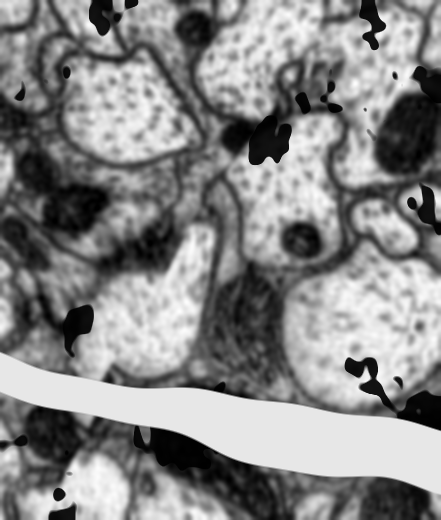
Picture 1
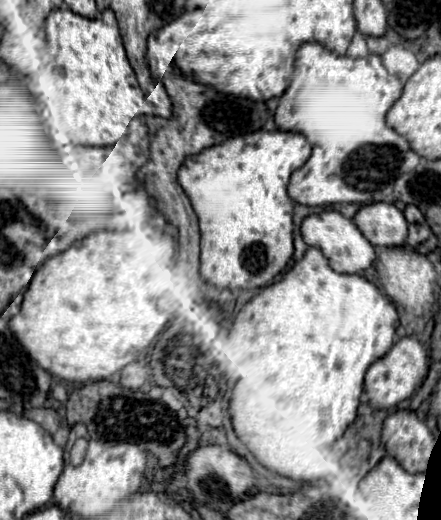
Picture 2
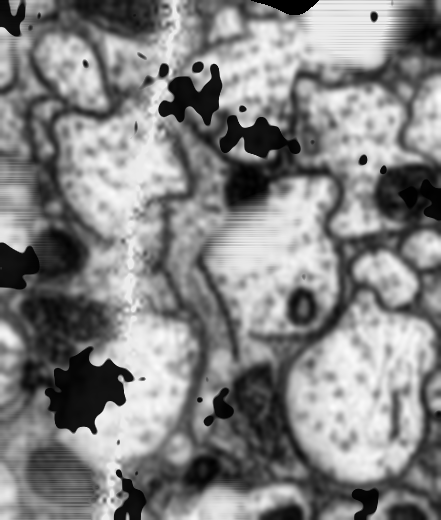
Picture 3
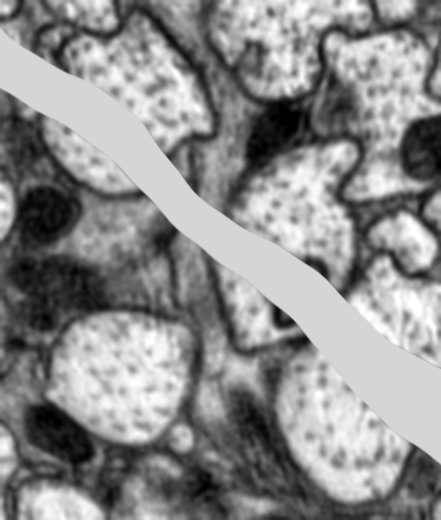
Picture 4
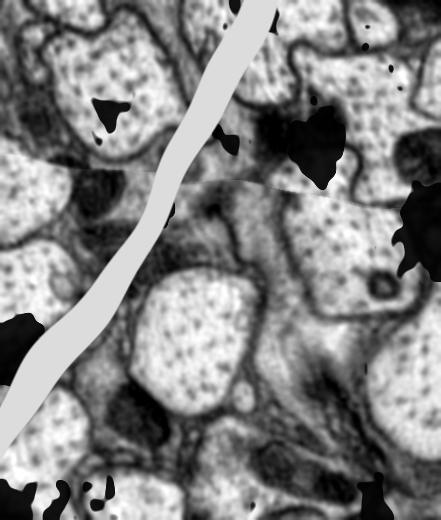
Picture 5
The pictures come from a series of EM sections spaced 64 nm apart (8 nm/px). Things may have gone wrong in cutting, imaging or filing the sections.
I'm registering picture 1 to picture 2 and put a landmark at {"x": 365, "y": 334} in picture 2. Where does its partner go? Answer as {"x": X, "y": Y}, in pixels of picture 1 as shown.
{"x": 436, "y": 304}

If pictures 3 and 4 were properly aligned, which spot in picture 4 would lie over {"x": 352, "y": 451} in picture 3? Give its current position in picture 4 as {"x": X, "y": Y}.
{"x": 340, "y": 467}

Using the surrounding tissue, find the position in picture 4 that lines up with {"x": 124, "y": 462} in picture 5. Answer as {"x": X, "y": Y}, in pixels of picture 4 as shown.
{"x": 48, "y": 475}

